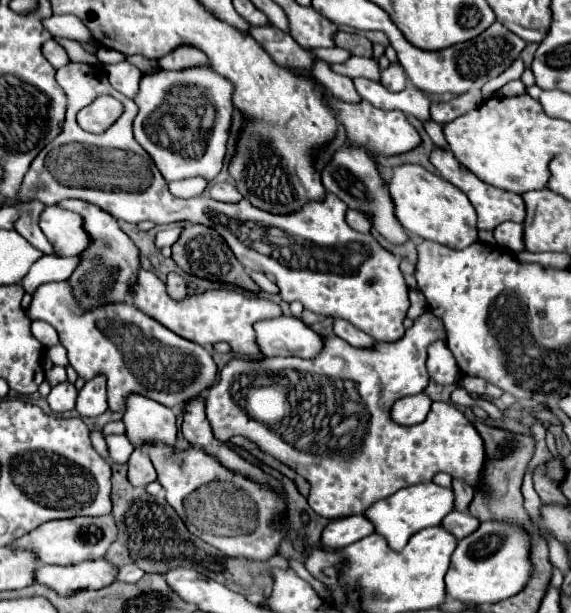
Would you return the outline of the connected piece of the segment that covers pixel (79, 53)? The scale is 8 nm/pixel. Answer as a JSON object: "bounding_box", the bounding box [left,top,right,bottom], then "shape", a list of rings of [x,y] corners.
{"bounding_box":[53,37,100,66],"shape":[[[53,37],[53,39],[65,48],[71,61],[87,63],[91,66],[98,66],[100,64],[97,57],[86,51],[79,42],[65,38]]]}

